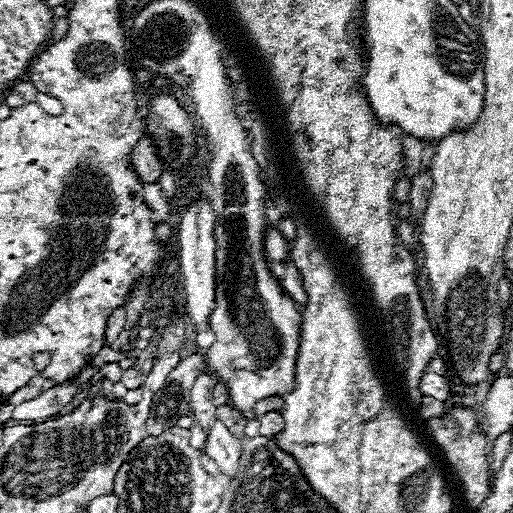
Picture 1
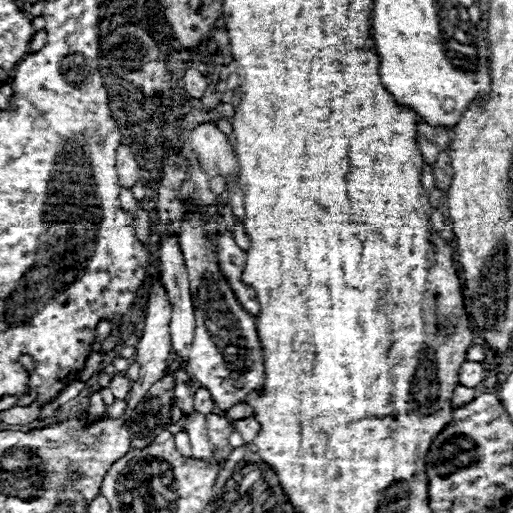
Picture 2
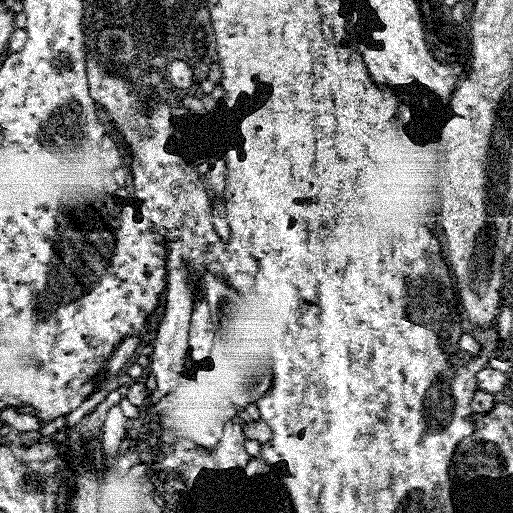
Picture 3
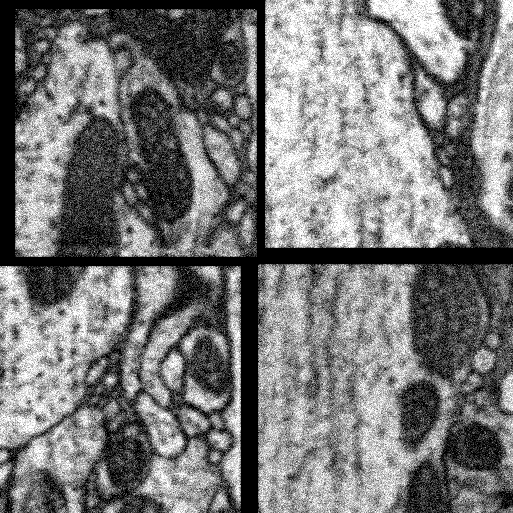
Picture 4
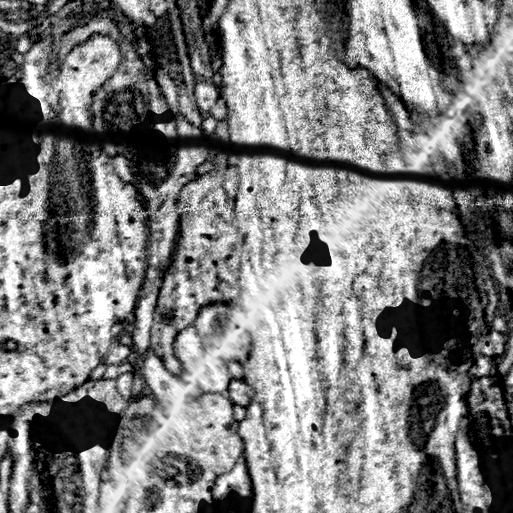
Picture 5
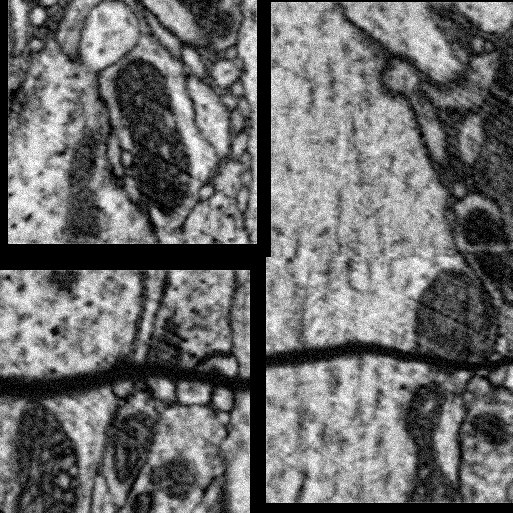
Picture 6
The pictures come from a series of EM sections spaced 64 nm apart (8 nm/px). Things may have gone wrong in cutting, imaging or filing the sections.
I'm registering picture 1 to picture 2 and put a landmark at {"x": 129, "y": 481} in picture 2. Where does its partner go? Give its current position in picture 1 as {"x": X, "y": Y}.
{"x": 142, "y": 476}

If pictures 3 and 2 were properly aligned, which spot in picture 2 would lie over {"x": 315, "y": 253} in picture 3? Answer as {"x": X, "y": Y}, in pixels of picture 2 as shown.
{"x": 331, "y": 261}

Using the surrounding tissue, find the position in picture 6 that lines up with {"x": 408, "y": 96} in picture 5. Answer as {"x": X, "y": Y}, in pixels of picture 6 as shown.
{"x": 431, "y": 83}

